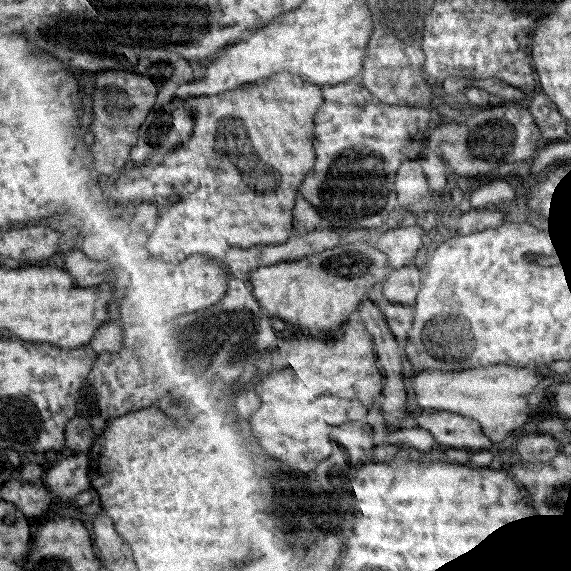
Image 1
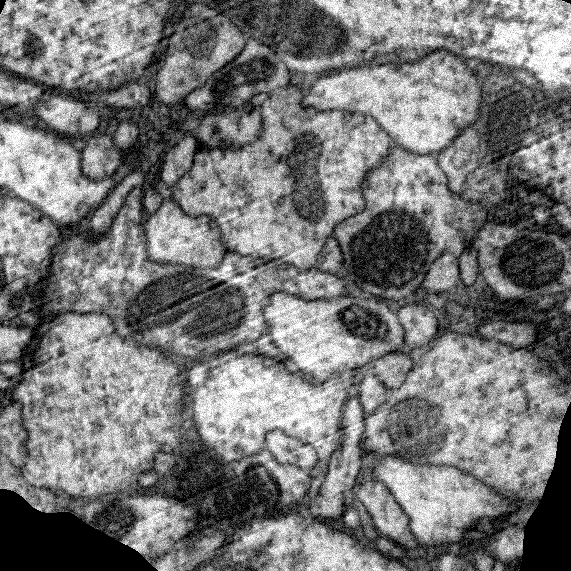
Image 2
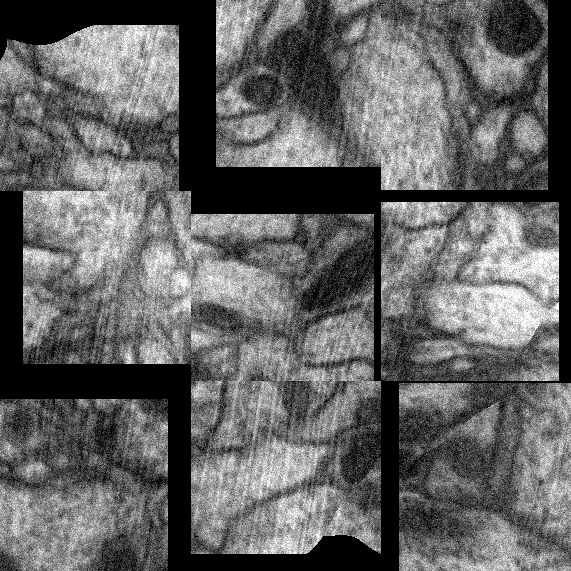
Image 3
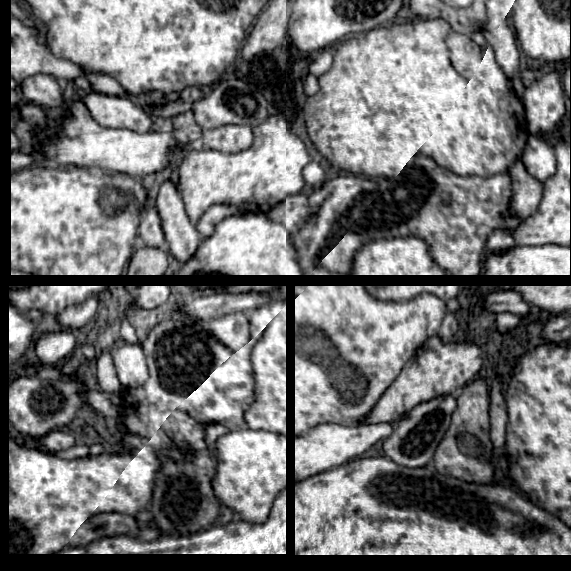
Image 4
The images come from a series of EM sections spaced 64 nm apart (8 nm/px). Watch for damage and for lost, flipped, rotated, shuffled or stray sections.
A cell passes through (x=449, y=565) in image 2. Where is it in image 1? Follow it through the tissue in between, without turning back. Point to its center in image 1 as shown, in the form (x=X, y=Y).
(x=537, y=447)

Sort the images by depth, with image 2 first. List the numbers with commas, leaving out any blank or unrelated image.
2, 1, 4, 3

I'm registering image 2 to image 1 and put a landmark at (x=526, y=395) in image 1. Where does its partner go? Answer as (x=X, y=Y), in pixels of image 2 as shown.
(x=466, y=511)

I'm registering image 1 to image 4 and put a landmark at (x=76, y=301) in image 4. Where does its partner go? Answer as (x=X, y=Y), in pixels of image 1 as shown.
(x=473, y=236)

